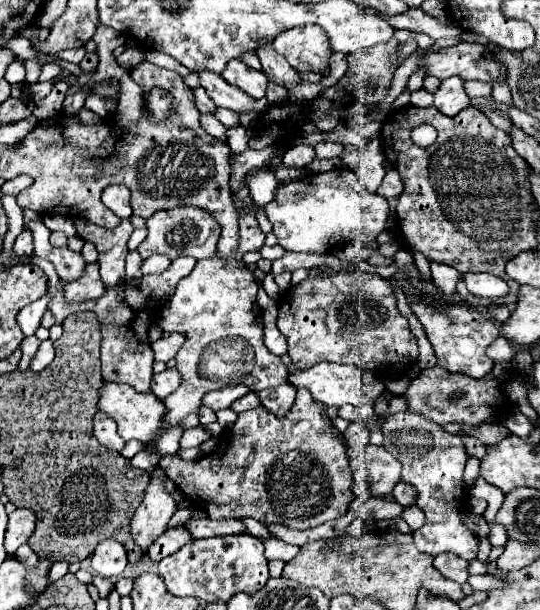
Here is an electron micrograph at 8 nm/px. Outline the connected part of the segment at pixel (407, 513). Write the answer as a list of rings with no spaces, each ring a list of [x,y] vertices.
[[[417,506],[404,508],[401,517],[406,521],[412,531],[421,528],[426,522],[423,511]]]

